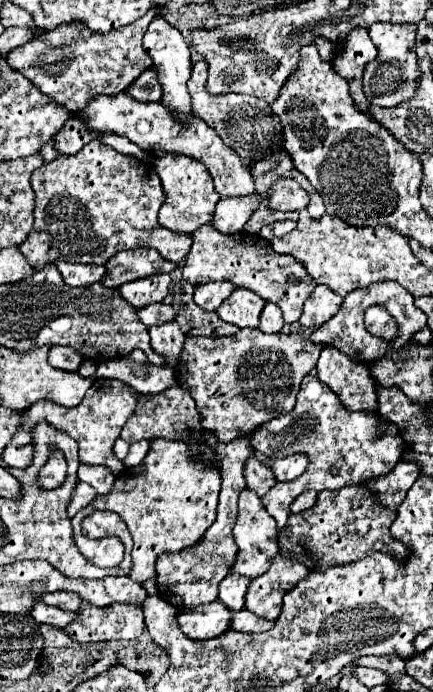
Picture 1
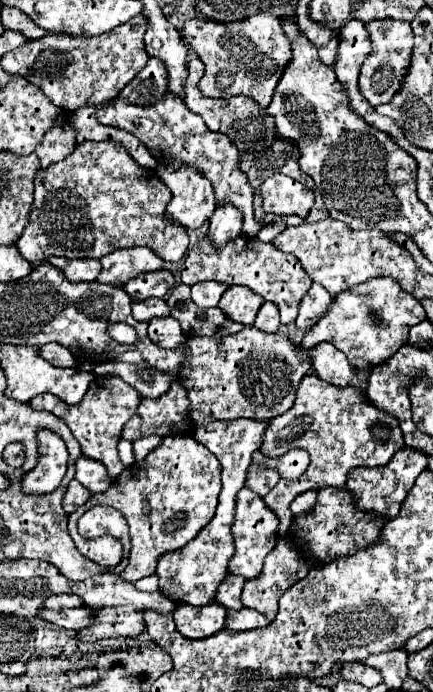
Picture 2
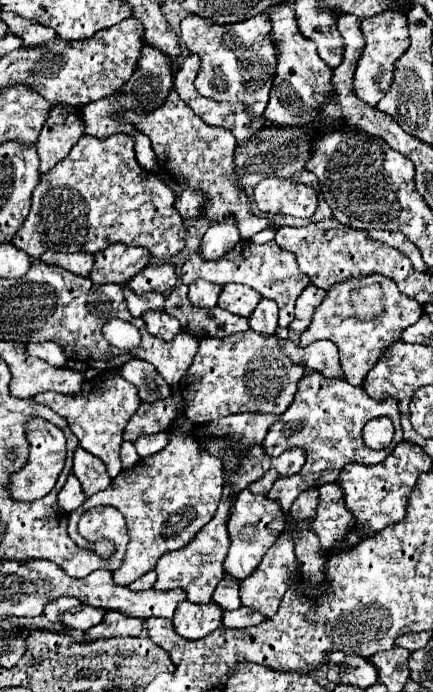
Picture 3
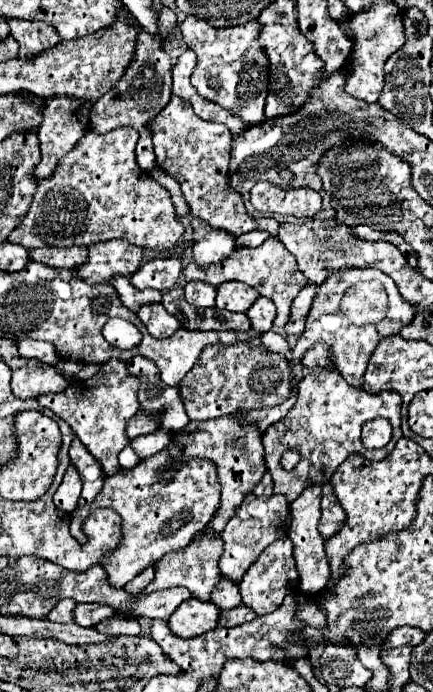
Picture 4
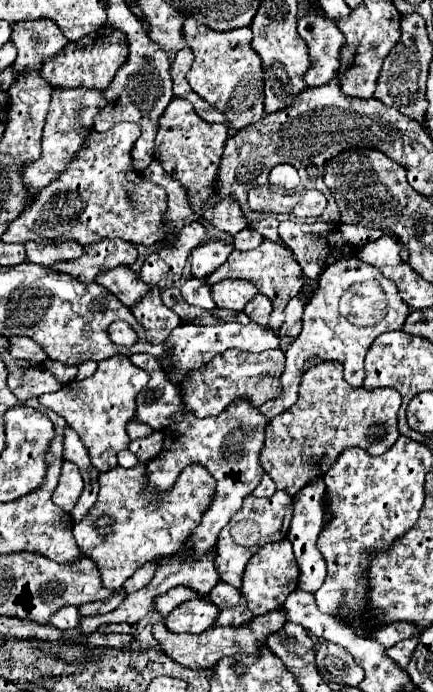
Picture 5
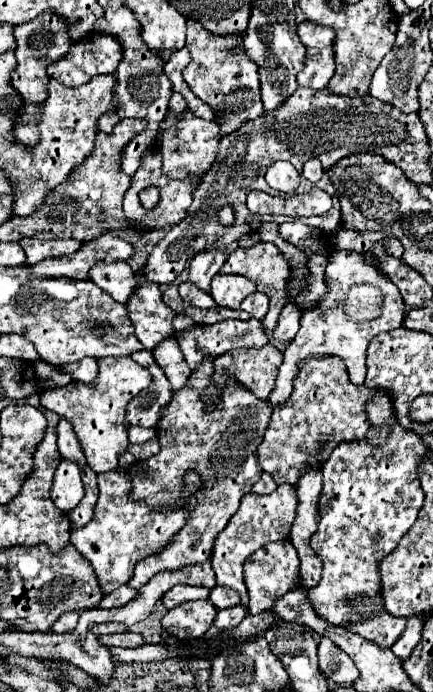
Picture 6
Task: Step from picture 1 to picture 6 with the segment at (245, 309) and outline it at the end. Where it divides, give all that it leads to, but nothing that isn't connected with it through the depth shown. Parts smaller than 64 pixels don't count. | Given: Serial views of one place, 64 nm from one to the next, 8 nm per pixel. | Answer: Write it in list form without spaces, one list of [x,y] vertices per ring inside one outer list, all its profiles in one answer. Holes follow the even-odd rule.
[[[216,274],[212,278],[210,296],[216,300],[218,306],[240,308],[240,302],[252,292],[256,292],[256,284],[252,284],[252,280],[248,278],[232,274]]]

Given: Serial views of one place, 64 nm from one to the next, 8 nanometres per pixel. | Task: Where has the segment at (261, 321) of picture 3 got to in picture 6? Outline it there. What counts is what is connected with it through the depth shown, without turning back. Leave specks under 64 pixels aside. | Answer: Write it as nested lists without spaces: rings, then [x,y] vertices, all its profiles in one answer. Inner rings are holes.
[[[254,292],[252,296],[246,296],[246,298],[242,300],[240,308],[246,310],[252,318],[262,320],[262,318],[266,316],[266,312],[268,312],[268,296],[264,296],[264,294],[260,294],[260,292]]]

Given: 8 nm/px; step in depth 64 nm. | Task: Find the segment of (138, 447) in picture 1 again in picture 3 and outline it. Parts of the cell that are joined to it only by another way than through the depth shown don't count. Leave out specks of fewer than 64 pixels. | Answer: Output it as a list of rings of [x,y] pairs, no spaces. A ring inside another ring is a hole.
[[[156,432],[156,434],[148,434],[148,436],[140,436],[134,446],[136,446],[136,452],[140,458],[146,458],[146,456],[152,456],[156,454],[158,450],[162,450],[166,444],[168,444],[168,432]]]

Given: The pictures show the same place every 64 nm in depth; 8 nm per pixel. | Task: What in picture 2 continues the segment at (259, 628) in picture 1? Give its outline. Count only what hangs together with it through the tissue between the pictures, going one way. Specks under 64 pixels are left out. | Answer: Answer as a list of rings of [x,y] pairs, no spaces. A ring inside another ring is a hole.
[[[242,608],[236,612],[228,612],[226,616],[226,628],[230,630],[254,630],[260,626],[268,626],[268,618],[260,616],[260,612],[252,608]]]

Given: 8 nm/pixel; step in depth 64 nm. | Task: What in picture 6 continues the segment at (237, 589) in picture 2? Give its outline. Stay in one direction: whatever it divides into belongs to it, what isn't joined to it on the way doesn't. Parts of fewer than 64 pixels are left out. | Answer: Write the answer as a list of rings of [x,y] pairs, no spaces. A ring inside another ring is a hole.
[[[214,586],[208,600],[210,600],[216,608],[232,608],[232,606],[240,604],[238,594],[236,594],[232,588],[226,588],[226,586]]]

